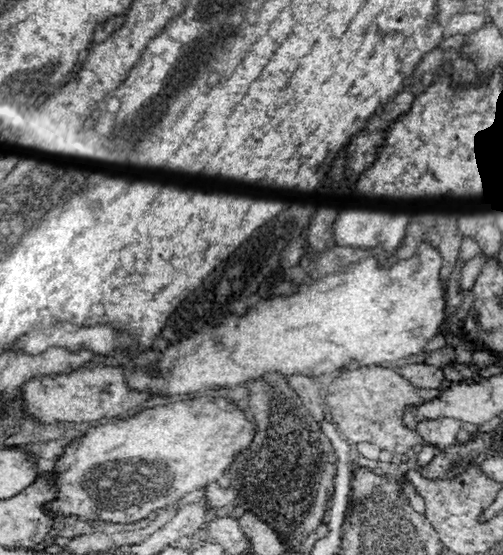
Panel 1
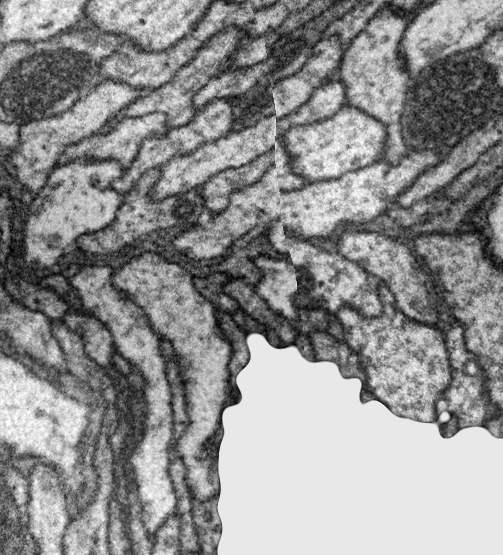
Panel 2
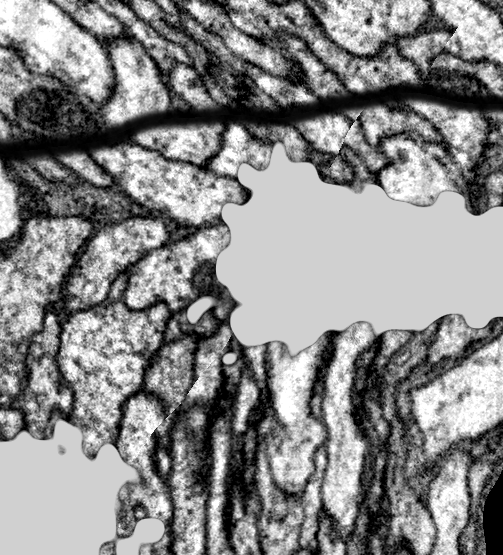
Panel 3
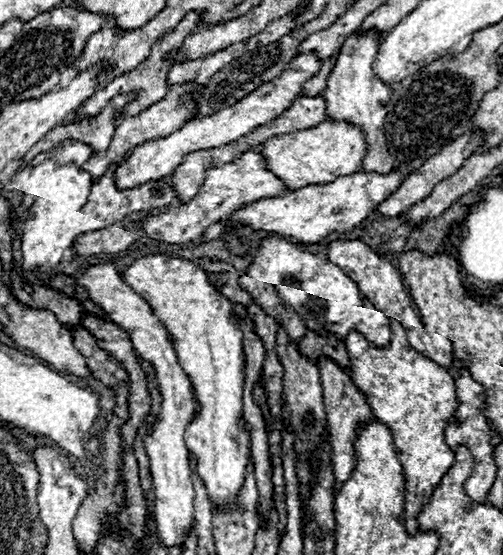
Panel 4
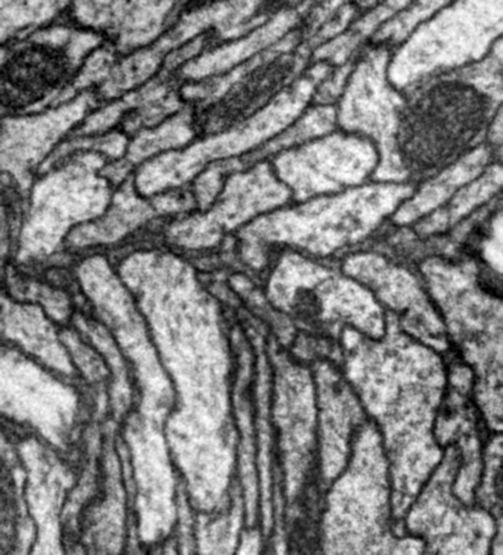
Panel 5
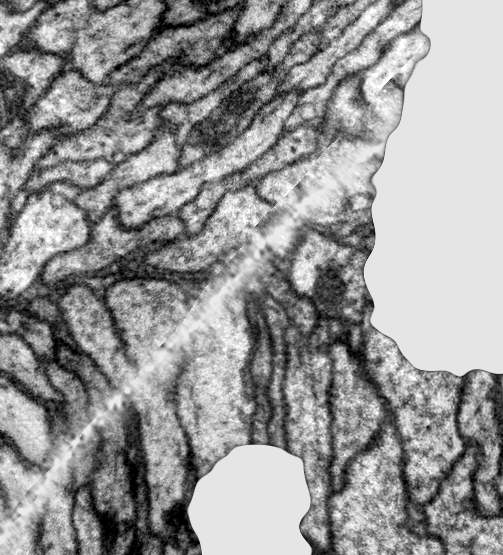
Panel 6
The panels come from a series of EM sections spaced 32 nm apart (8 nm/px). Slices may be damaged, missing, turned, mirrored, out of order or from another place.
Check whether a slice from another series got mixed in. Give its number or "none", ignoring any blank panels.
1

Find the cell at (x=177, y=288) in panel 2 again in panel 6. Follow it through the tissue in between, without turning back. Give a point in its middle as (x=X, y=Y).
(x=216, y=400)

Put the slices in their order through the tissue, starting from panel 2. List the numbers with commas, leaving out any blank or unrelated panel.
2, 3, 4, 5, 6

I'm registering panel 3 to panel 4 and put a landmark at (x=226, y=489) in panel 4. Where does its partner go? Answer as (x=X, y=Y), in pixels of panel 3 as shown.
(x=287, y=486)

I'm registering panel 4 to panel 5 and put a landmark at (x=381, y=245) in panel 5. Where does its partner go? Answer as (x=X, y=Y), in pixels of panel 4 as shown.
(x=367, y=237)

